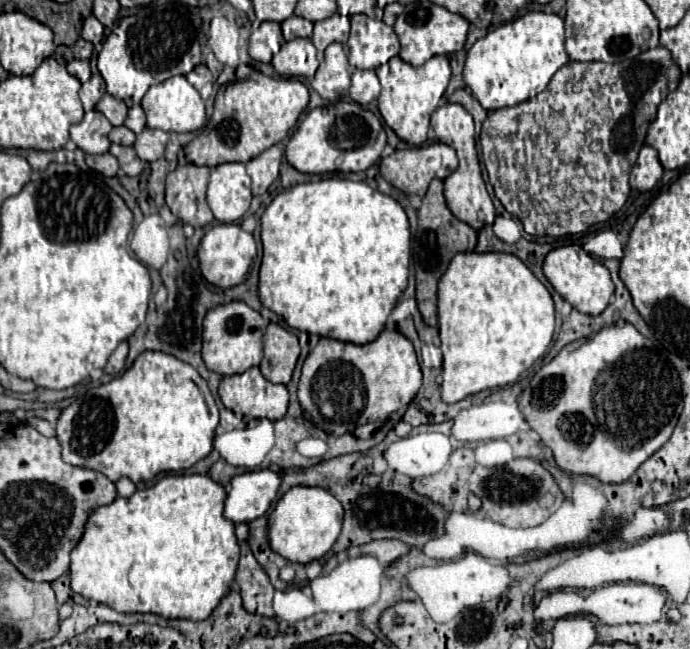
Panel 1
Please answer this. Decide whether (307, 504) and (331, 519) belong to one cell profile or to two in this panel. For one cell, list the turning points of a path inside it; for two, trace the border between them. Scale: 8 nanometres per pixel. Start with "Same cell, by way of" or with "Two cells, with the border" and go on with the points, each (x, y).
Same cell, by way of (319, 511)

